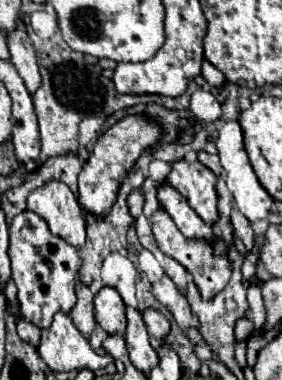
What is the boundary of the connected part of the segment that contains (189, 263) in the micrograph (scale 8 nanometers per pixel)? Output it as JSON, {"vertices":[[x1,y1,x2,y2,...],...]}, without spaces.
{"vertices":[[158,208,158,210,154,212,154,216,152,216,152,234,154,234,154,238,156,238,158,248,160,248,166,256,178,260,190,274,194,274,194,282,196,282,196,286,198,286,202,298,210,300,212,296,216,296,216,294,228,284,230,274,232,274,232,264,230,264,230,260,226,258,226,254,220,254,220,256,214,254,214,248,212,248,206,240,202,240,202,238,186,238,186,236,176,228,176,224,172,222,172,218,168,216,168,212,166,212,164,208]]}

